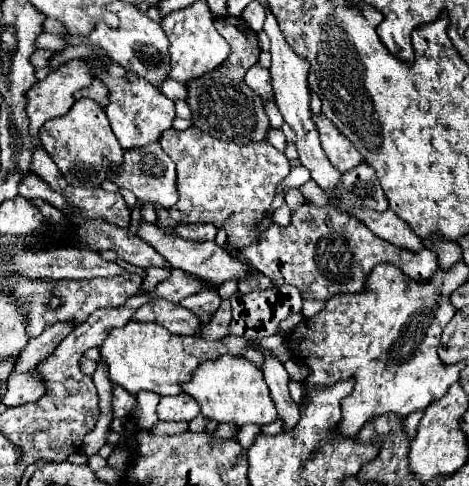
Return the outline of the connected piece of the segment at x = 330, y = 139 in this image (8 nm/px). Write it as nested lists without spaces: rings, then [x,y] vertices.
[[[314,114],[314,124],[320,134],[322,150],[334,168],[348,172],[348,166],[358,166],[362,162],[362,154],[356,152],[350,140],[346,140],[346,136],[342,136],[342,132],[338,132],[338,128],[326,120],[326,116]]]

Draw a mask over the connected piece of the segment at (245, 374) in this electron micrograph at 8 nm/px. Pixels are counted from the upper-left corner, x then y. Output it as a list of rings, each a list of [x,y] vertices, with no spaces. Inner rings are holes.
[[[220,356],[218,360],[206,360],[196,368],[190,382],[182,384],[182,390],[200,404],[200,410],[206,418],[218,424],[232,422],[238,426],[244,426],[244,424],[264,426],[278,418],[278,412],[274,408],[274,402],[270,400],[270,390],[264,382],[262,370],[246,358]]]

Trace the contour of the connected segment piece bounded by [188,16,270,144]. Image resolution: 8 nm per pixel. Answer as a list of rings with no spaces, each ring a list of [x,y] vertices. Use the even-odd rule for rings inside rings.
[[[220,16],[214,20],[214,26],[226,38],[232,52],[218,70],[188,82],[188,106],[192,110],[194,124],[202,132],[218,140],[228,140],[230,136],[232,140],[238,140],[242,144],[262,142],[266,140],[270,122],[264,112],[262,98],[244,82],[246,70],[258,62],[258,54],[260,54],[256,32],[250,30],[250,26],[242,18],[234,18],[234,16]]]

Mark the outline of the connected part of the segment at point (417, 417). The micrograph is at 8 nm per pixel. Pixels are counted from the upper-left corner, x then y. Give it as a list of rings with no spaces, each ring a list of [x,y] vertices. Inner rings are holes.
[[[416,411],[411,414],[409,414],[405,419],[404,419],[404,429],[406,430],[406,434],[408,436],[412,436],[416,434],[418,424],[423,416],[422,411]]]

